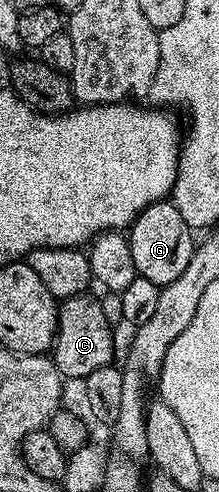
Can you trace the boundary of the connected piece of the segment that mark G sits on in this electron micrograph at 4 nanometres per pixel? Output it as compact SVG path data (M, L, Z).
M171 201L152 203L150 207L145 207L143 213L139 213L139 217L129 224L127 234L131 261L135 261L137 274L147 277L147 281L155 281L157 287L162 288L175 281L175 277L187 269L193 256L194 232L183 221L183 217L179 217L179 209Z

